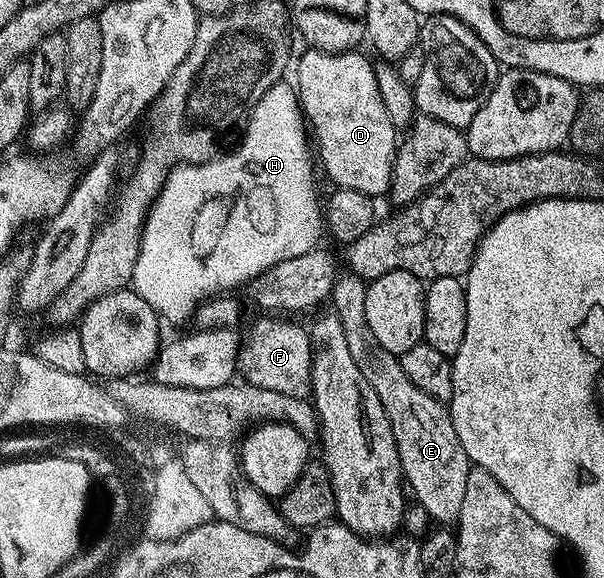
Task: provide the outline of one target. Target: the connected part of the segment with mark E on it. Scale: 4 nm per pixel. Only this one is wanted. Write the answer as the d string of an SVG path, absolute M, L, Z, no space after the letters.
M353 273L345 274L335 278L329 302L334 303L333 314L338 315L340 325L344 325L344 337L348 340L352 361L356 361L356 369L364 373L368 385L376 389L380 405L384 405L384 413L392 425L403 480L407 488L412 489L415 502L422 504L435 522L453 524L457 522L460 506L463 505L472 464L464 453L464 445L460 445L460 437L456 437L450 412L438 399L428 397L424 389L412 385L412 381L408 381L408 373L404 373L401 358L388 353L388 349L376 341L372 329L368 329L368 317L364 313L367 280Z

